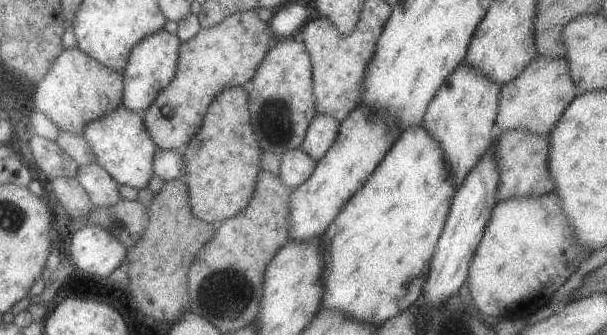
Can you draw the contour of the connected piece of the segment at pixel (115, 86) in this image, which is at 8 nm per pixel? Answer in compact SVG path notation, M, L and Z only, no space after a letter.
M64 47L46 77L37 85L34 104L36 110L44 113L59 129L82 136L84 123L109 115L121 106L124 85L122 73L105 67L78 47Z

